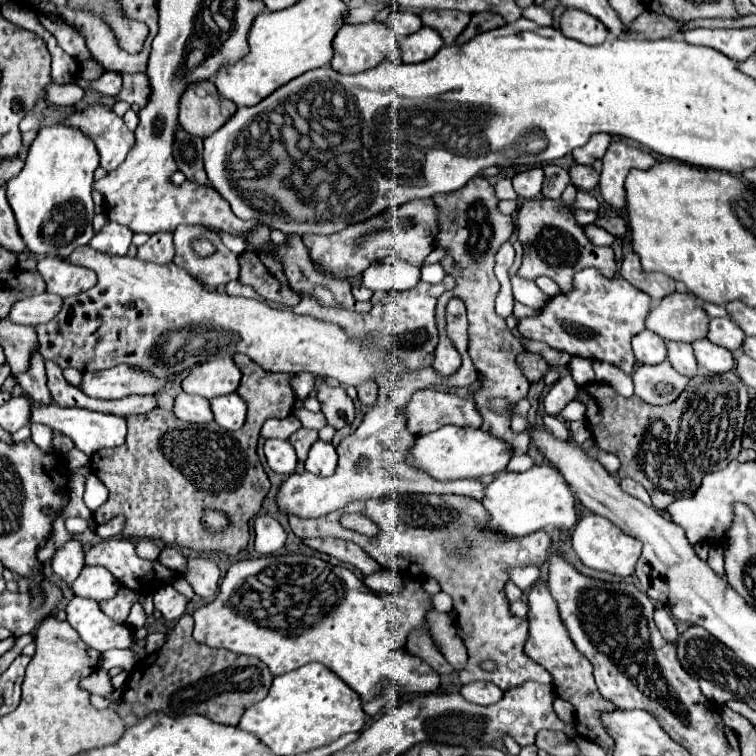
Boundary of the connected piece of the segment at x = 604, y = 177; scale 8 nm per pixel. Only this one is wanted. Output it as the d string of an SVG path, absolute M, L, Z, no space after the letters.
M613 140L603 156L603 170L601 170L601 194L605 198L605 202L615 208L621 210L625 206L625 178L629 174L631 168L641 168L647 170L655 164L653 154L627 146L621 140Z

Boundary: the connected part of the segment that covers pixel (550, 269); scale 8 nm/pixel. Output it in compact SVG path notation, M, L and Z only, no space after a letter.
M547 198L527 200L517 210L515 226L517 226L517 238L523 244L523 264L517 270L517 276L525 276L527 280L533 280L537 276L547 276L567 292L571 288L573 274L583 268L593 266L599 272L603 272L605 278L613 278L617 272L613 250L609 246L593 246L585 238L583 228L571 216L567 216L565 210L557 208L555 200Z

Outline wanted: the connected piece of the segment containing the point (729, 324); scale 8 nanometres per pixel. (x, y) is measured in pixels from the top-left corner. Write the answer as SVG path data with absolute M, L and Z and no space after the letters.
M725 316L725 318L711 318L707 338L713 344L723 346L723 348L733 352L733 350L741 348L743 340L745 340L745 334L743 334L743 330L731 318Z

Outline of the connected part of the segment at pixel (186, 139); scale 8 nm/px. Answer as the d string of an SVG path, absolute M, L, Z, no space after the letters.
M177 130L173 156L177 162L177 170L181 170L189 182L209 186L205 166L203 166L203 140L197 136L189 136L185 130Z

